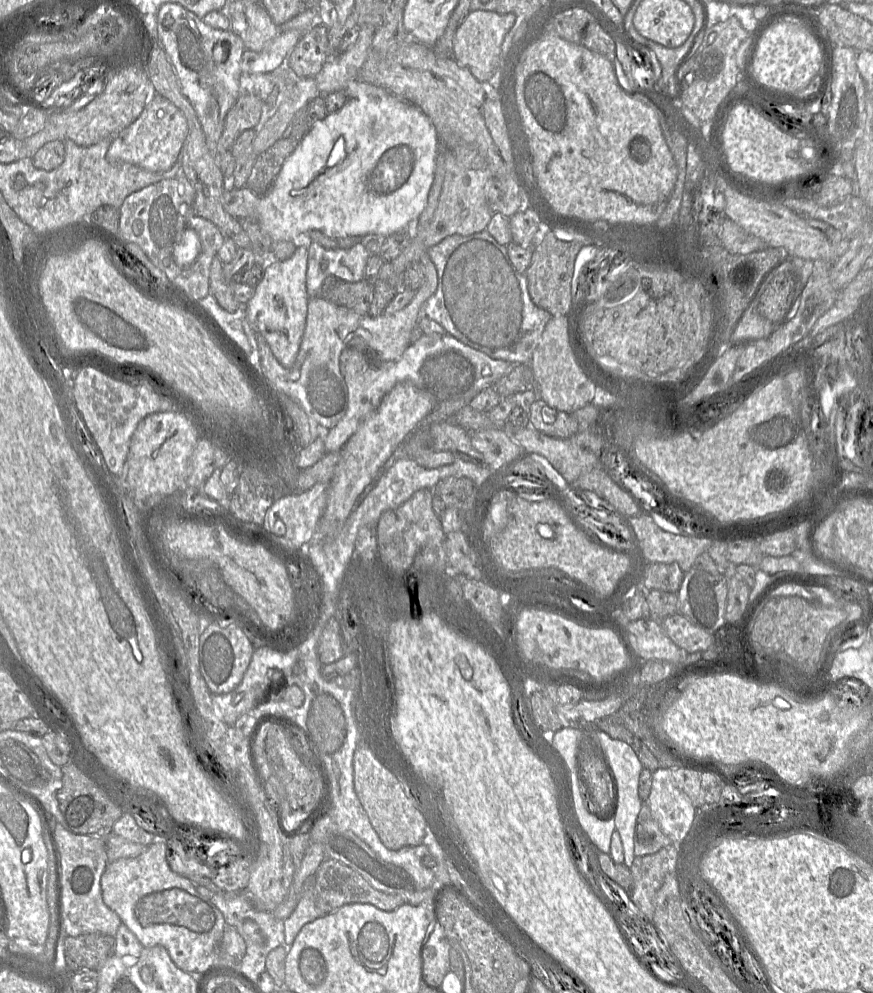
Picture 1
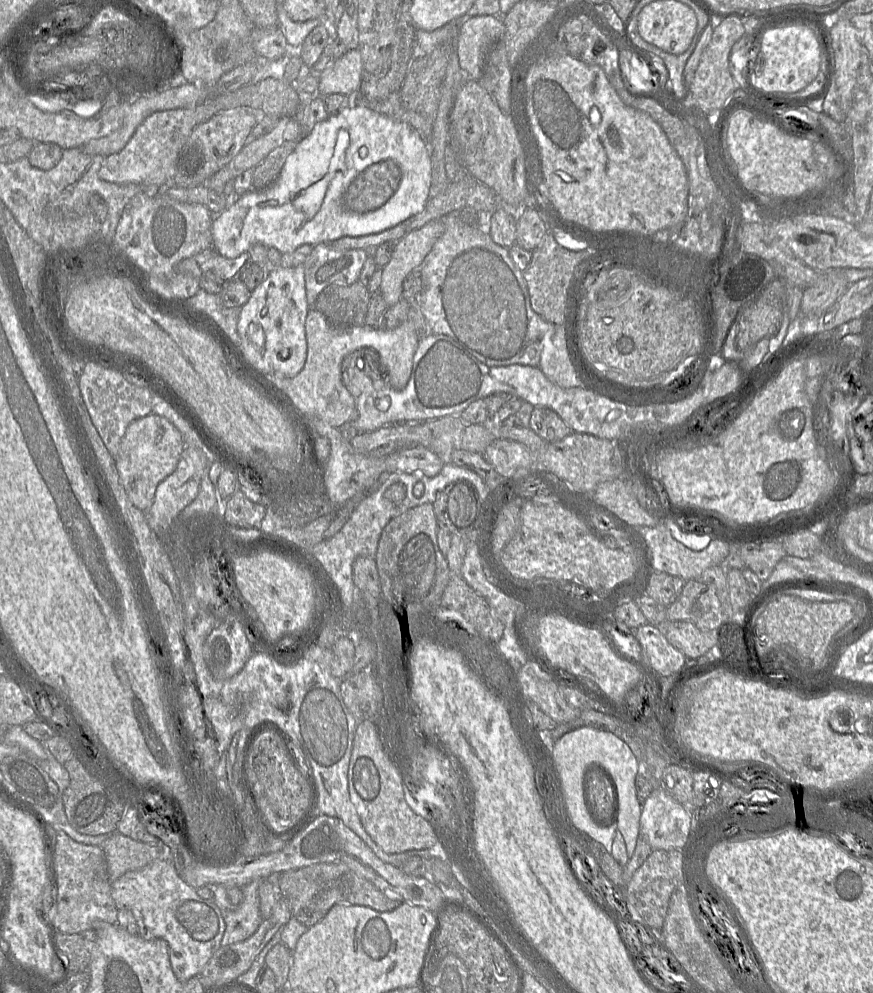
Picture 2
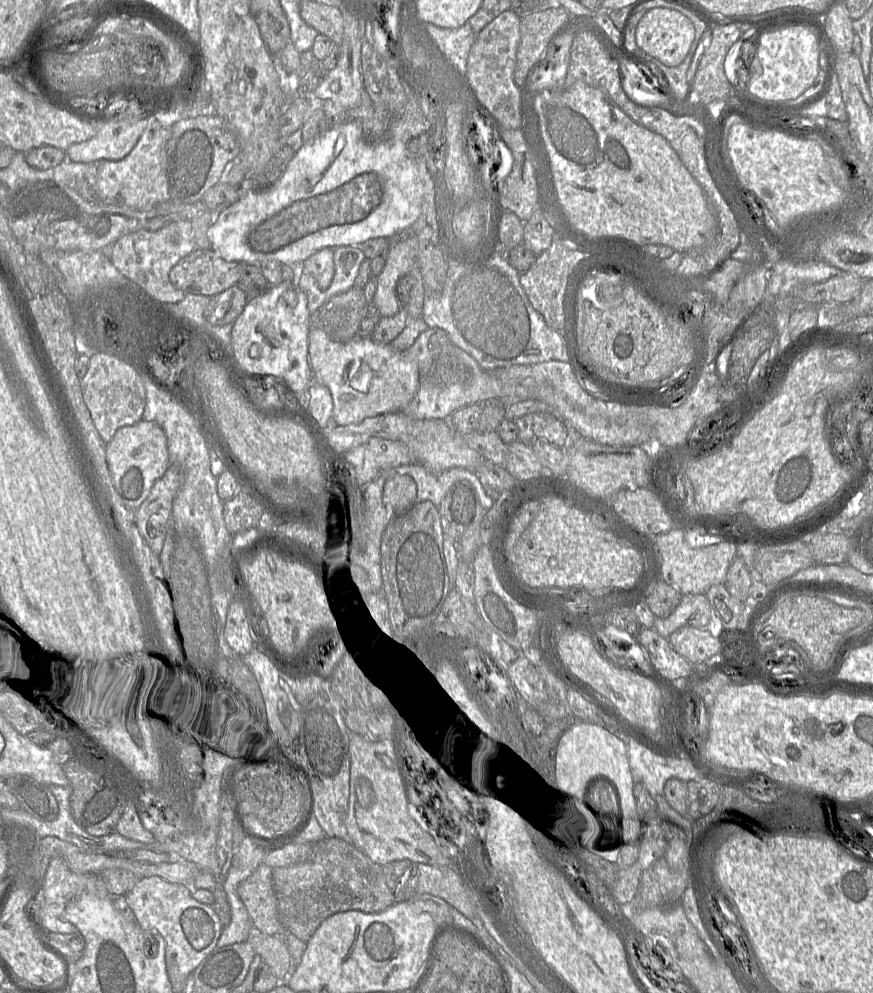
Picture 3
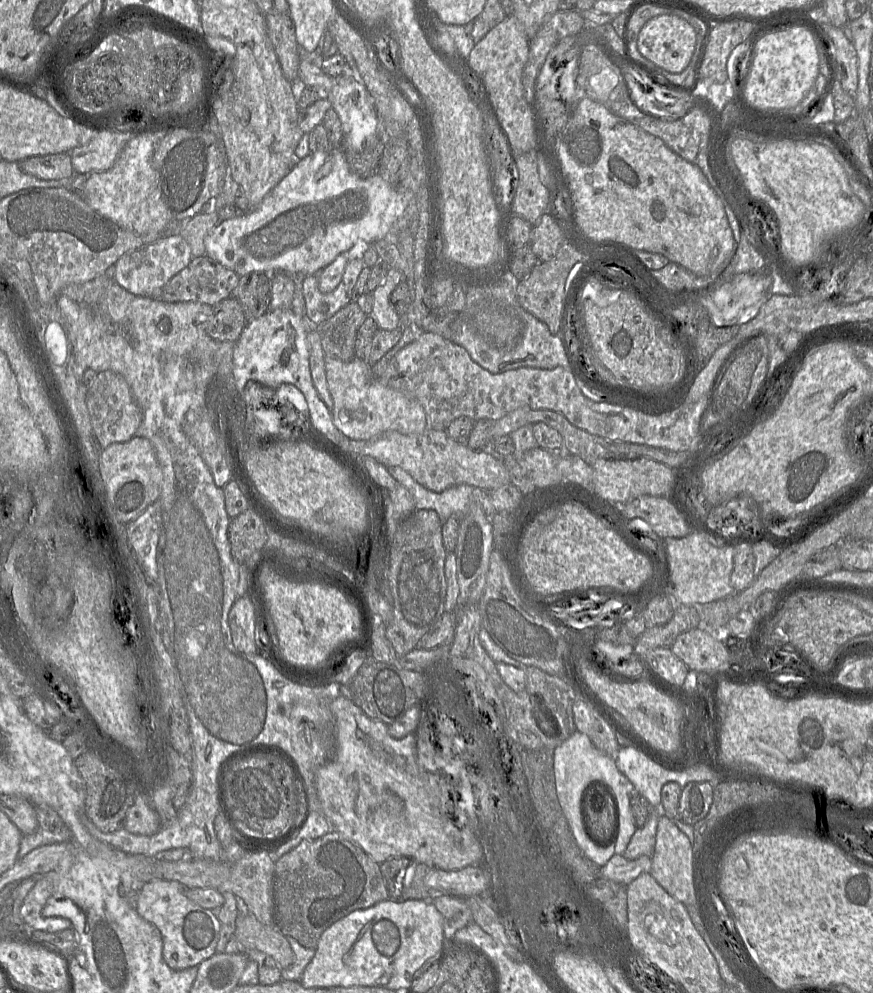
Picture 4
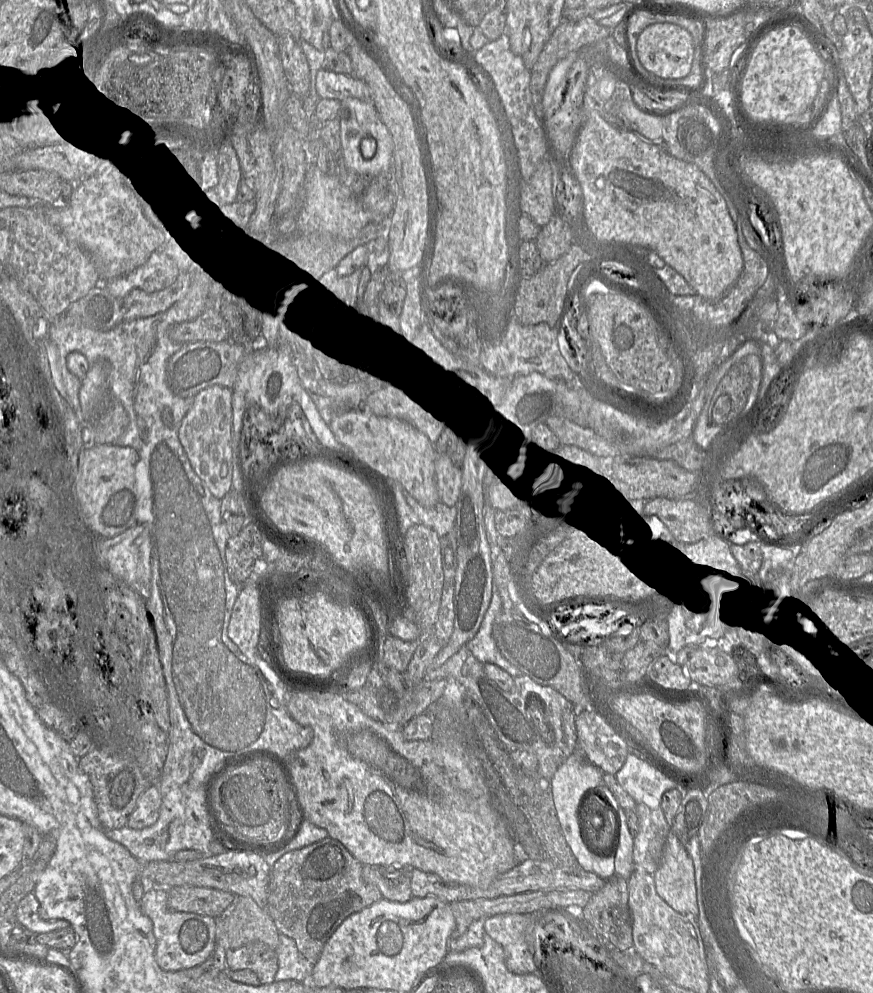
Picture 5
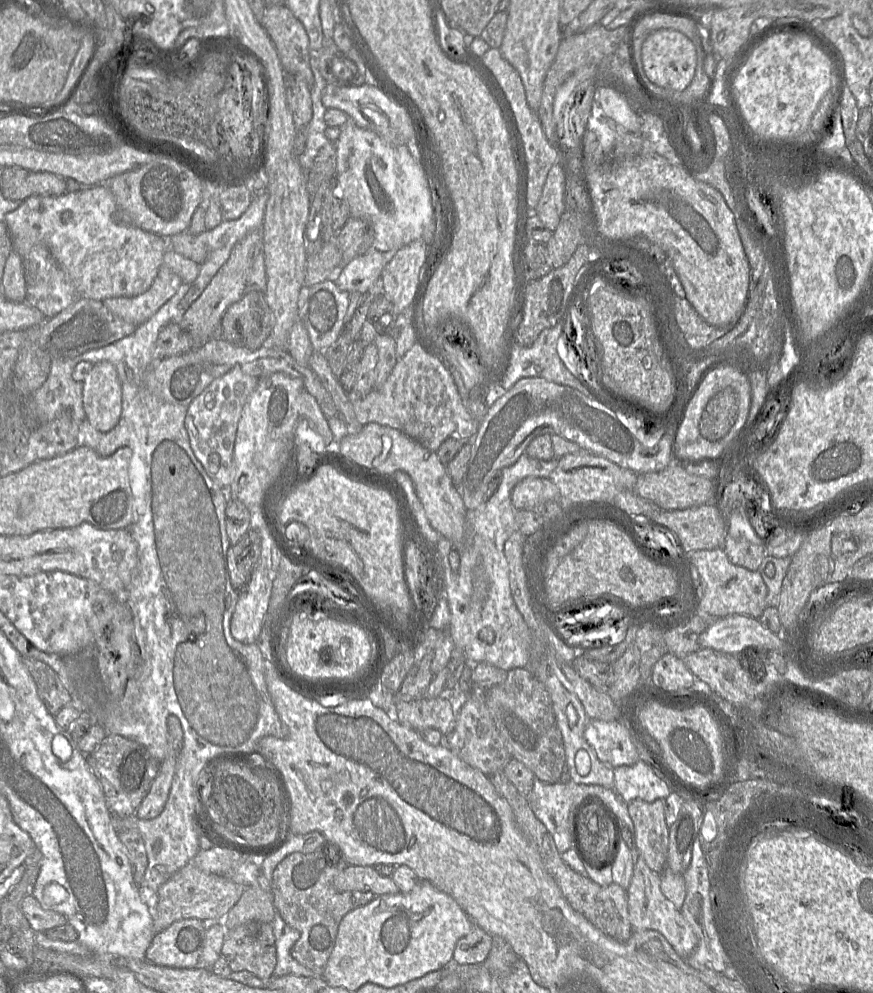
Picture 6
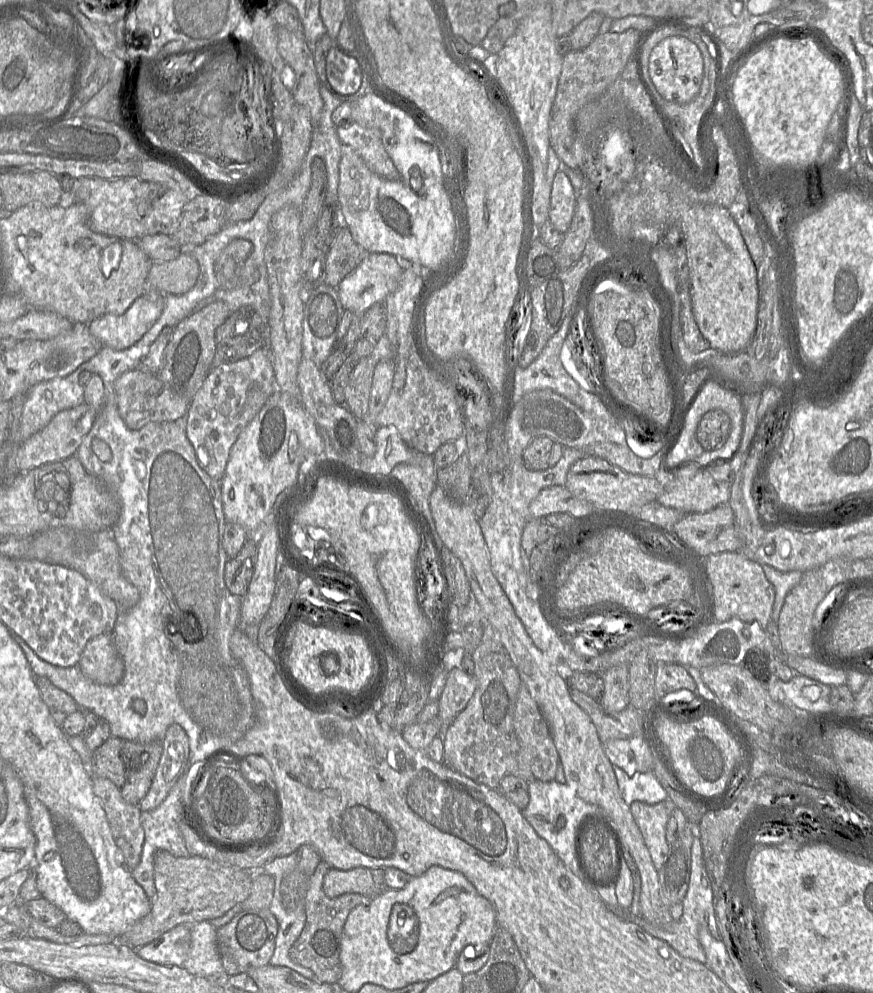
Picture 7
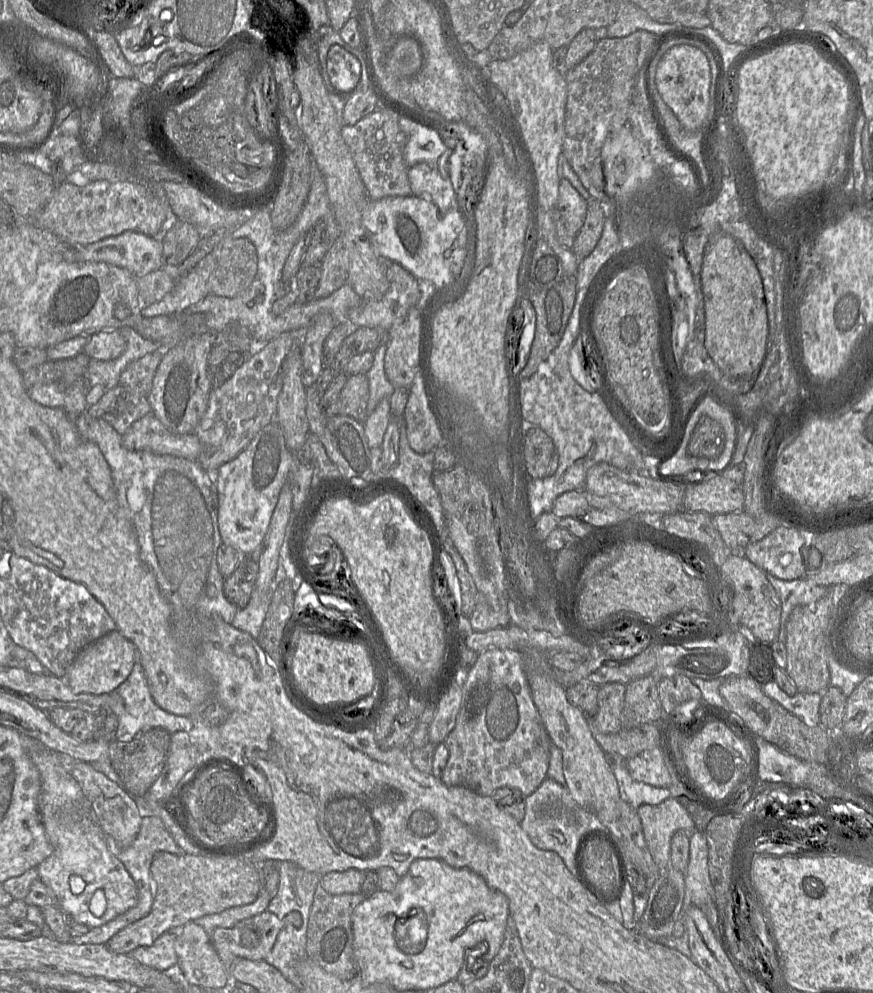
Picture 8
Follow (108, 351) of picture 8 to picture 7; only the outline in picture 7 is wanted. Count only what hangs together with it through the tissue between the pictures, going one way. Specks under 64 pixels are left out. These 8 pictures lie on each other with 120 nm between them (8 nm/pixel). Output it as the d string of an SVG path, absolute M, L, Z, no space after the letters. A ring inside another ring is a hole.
M147 291L124 314L102 315L94 319L88 329L103 347L128 349L153 327L164 309L164 302L164 294Z

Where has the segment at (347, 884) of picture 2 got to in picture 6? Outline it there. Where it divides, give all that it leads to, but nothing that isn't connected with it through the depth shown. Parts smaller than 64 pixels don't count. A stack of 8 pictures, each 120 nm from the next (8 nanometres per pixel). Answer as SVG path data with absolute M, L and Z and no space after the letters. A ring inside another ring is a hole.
M327 842L314 852L296 852L285 857L277 865L270 882L277 913L290 927L300 932L300 938L292 947L291 955L316 976L322 976L326 969L342 918L376 897L369 891L338 891L333 881L346 867L340 848Z

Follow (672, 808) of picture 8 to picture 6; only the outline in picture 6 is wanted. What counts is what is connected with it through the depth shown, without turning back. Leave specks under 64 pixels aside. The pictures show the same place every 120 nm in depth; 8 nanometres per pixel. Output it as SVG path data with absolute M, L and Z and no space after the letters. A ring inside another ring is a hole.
M635 799L628 803L634 823L636 846L653 871L662 873L667 865L670 827L665 816L665 799L647 802Z

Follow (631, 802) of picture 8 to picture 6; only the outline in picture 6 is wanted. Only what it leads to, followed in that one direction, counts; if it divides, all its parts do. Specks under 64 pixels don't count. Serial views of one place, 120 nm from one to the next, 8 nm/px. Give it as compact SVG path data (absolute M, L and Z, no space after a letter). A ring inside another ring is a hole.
M641 759L631 766L614 768L614 790L626 803L635 799L642 799L647 802L666 799L672 792L672 789L655 768Z

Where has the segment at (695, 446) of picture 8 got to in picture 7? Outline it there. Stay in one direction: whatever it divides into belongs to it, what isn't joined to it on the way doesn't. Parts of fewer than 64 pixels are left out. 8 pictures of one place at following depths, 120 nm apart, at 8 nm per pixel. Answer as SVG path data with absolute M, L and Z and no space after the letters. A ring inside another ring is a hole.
M709 410L700 419L696 439L705 451L721 448L731 433L731 420L722 410Z

